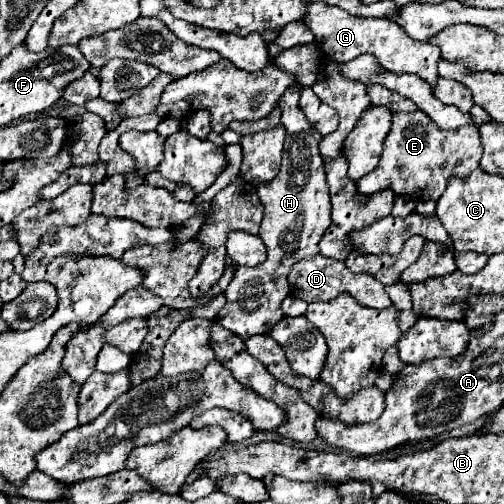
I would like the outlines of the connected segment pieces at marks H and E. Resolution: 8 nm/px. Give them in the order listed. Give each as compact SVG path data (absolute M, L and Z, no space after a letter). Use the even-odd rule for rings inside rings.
M293 84L279 100L281 124L287 130L279 176L275 176L271 184L257 186L257 196L265 208L259 236L267 246L267 260L255 268L239 266L235 270L235 276L225 292L227 304L217 314L221 326L243 340L253 334L267 334L281 318L284 318L281 304L289 296L287 274L299 260L319 254L317 244L331 224L331 204L329 188L325 182L325 166L317 148L321 136L319 132L315 132L315 128L311 128L309 120L303 116L303 110L299 108L299 90L301 86Z
M421 110L411 114L393 114L393 126L387 134L379 166L357 180L361 194L391 190L397 196L413 196L413 200L439 200L449 176L469 176L479 168L481 160L479 132L475 126L463 126L453 132L443 132Z

